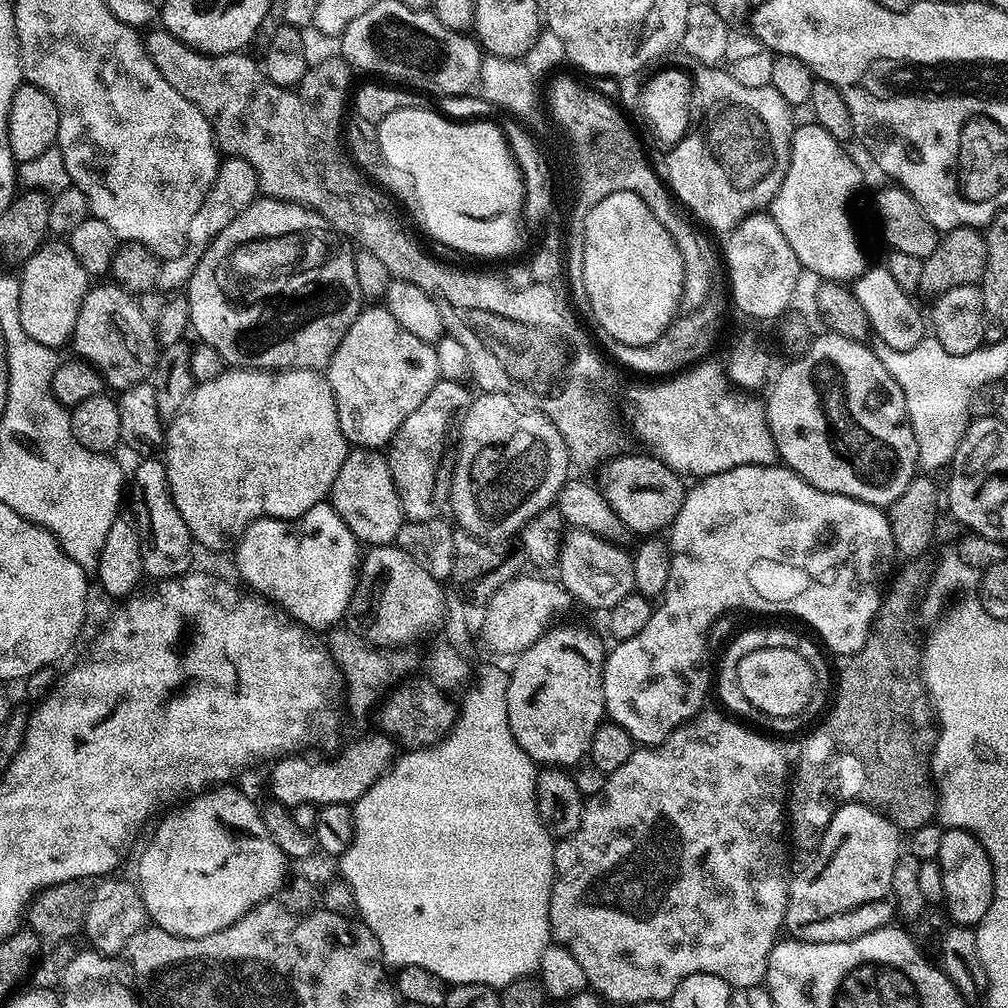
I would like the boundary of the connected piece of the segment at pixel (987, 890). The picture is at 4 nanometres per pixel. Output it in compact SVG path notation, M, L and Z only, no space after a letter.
M944 828L936 859L944 871L946 890L943 907L951 923L956 926L979 924L982 918L986 918L986 910L990 910L990 902L994 898L994 866L990 854L986 854L982 842L978 842L974 834L961 828Z

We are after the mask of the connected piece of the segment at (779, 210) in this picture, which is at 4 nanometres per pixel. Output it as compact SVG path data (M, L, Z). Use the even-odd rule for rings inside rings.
M807 122L801 126L792 129L792 145L790 146L790 160L788 169L782 178L782 186L778 186L778 194L772 199L770 205L770 215L774 218L774 222L778 222L778 230L782 230L782 234L786 237L786 242L790 242L790 250L794 250L794 254L798 258L801 269L813 272L819 279L824 282L852 282L857 276L864 273L866 261L864 261L864 252L860 249L860 240L856 237L856 228L852 225L852 216L848 213L848 203L852 200L852 195L860 188L860 168L844 153L845 145L841 141L836 140L830 134L826 134L826 130L822 130L822 126L818 126L814 122Z

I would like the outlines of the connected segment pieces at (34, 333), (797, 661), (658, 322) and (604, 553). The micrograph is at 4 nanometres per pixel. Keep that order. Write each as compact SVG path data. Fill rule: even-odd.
M52 238L41 244L29 260L23 261L24 272L20 278L20 313L22 327L34 342L42 342L47 348L63 349L75 328L79 308L90 289L90 277L82 270L82 262L74 258L74 250L60 238Z
M794 648L760 649L747 654L738 663L738 686L765 717L799 716L811 702L812 691L816 688L816 672L802 653Z
M615 192L602 198L602 202L586 215L583 242L582 278L591 308L590 316L596 319L597 329L630 346L646 346L654 342L677 318L679 298L683 292L682 254L667 233L666 226L654 218L650 206L646 206L638 194Z
M580 528L569 529L561 537L560 554L556 563L557 577L578 604L607 612L635 591L632 555L618 545L615 541Z

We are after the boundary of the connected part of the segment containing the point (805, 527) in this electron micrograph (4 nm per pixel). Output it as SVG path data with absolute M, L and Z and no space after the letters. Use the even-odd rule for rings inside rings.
M751 464L738 466L734 470L719 472L713 476L706 476L695 481L696 484L684 493L682 510L672 519L670 533L670 574L658 603L652 609L650 622L634 638L626 638L615 645L616 649L607 653L604 662L604 710L607 719L617 724L625 734L632 739L636 746L655 746L662 743L670 734L683 728L689 720L700 715L705 707L704 699L710 696L710 674L704 669L704 652L709 651L708 631L720 617L736 614L739 608L748 612L793 612L800 620L805 620L818 635L824 639L824 644L832 652L841 652L844 658L857 652L866 642L868 632L872 628L872 621L880 609L882 587L880 576L884 576L892 568L892 559L897 559L898 553L894 546L894 534L890 534L890 522L887 511L883 507L867 504L842 494L834 494L826 490L818 490L801 476L797 476L787 466L769 466L767 464Z

